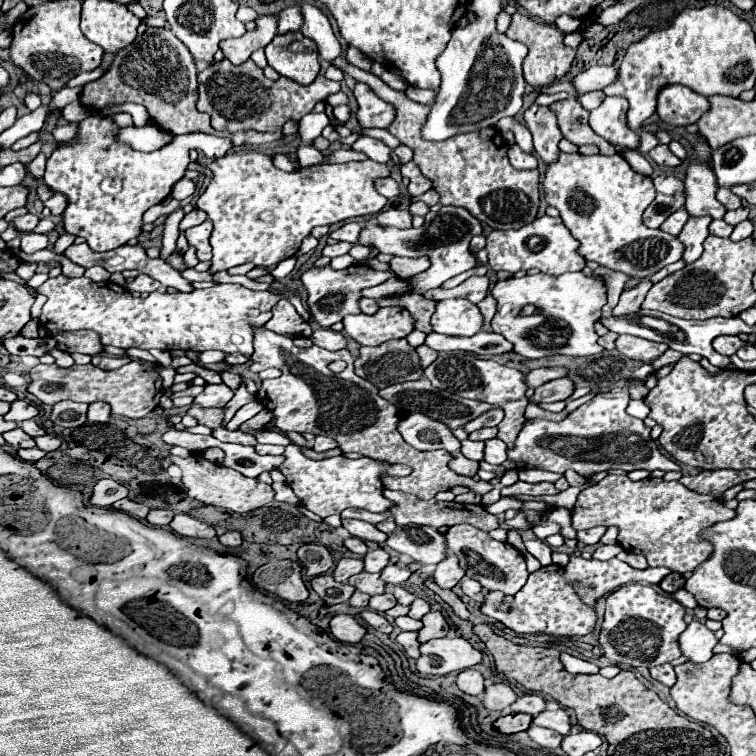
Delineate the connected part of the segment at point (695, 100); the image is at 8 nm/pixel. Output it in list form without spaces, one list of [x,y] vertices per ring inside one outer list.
[[[679,84],[665,86],[659,92],[659,100],[657,100],[659,118],[673,126],[695,124],[709,108],[711,108],[709,98]]]

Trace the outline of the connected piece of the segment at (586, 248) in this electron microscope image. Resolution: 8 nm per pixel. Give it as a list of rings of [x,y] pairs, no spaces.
[[[559,152],[555,164],[547,166],[543,190],[547,204],[561,212],[567,228],[581,242],[579,254],[587,260],[641,280],[683,256],[685,246],[677,236],[663,230],[651,230],[643,224],[643,210],[655,198],[653,182],[649,176],[633,172],[629,162],[619,154],[583,156],[579,152]]]

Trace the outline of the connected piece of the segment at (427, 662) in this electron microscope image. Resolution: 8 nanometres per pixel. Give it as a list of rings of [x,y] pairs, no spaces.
[[[437,638],[421,644],[421,658],[417,660],[417,672],[427,676],[445,676],[473,668],[483,660],[483,654],[475,650],[465,638]]]

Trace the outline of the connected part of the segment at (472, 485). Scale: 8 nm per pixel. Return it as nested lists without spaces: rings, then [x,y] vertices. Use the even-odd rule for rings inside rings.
[[[265,326],[255,328],[255,352],[253,352],[253,364],[251,372],[261,372],[269,366],[281,368],[281,376],[273,380],[263,380],[261,394],[265,398],[267,406],[275,414],[275,426],[281,430],[293,430],[299,434],[313,432],[313,434],[327,434],[339,442],[339,448],[349,452],[359,452],[363,456],[369,456],[373,460],[389,462],[389,464],[407,464],[411,468],[411,474],[403,477],[391,477],[382,475],[382,481],[387,489],[415,494],[421,500],[435,498],[437,492],[449,490],[453,486],[465,486],[477,494],[487,494],[493,490],[491,482],[475,480],[467,476],[455,474],[447,462],[449,452],[447,450],[431,450],[431,452],[419,452],[407,442],[403,442],[403,436],[397,430],[397,408],[391,406],[385,398],[379,396],[379,390],[359,378],[353,370],[355,356],[351,356],[349,350],[337,350],[329,352],[319,346],[311,348],[297,348],[293,344],[291,336],[275,334],[267,330]],[[335,360],[347,362],[345,370],[331,372],[329,364]]]

